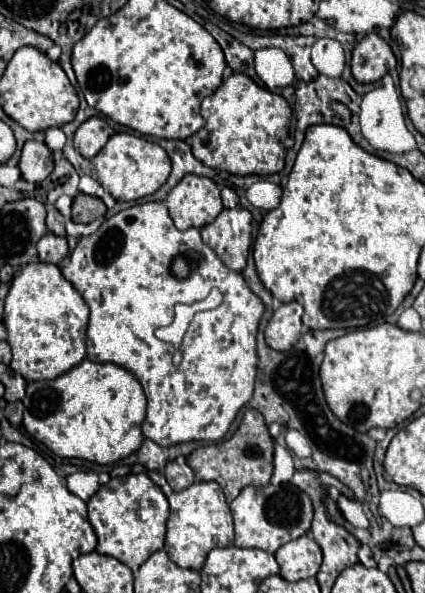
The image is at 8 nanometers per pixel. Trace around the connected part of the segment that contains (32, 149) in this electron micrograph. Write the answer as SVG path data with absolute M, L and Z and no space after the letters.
M28 140L22 148L18 168L26 182L42 182L54 170L52 152L48 150L48 146L44 142Z

